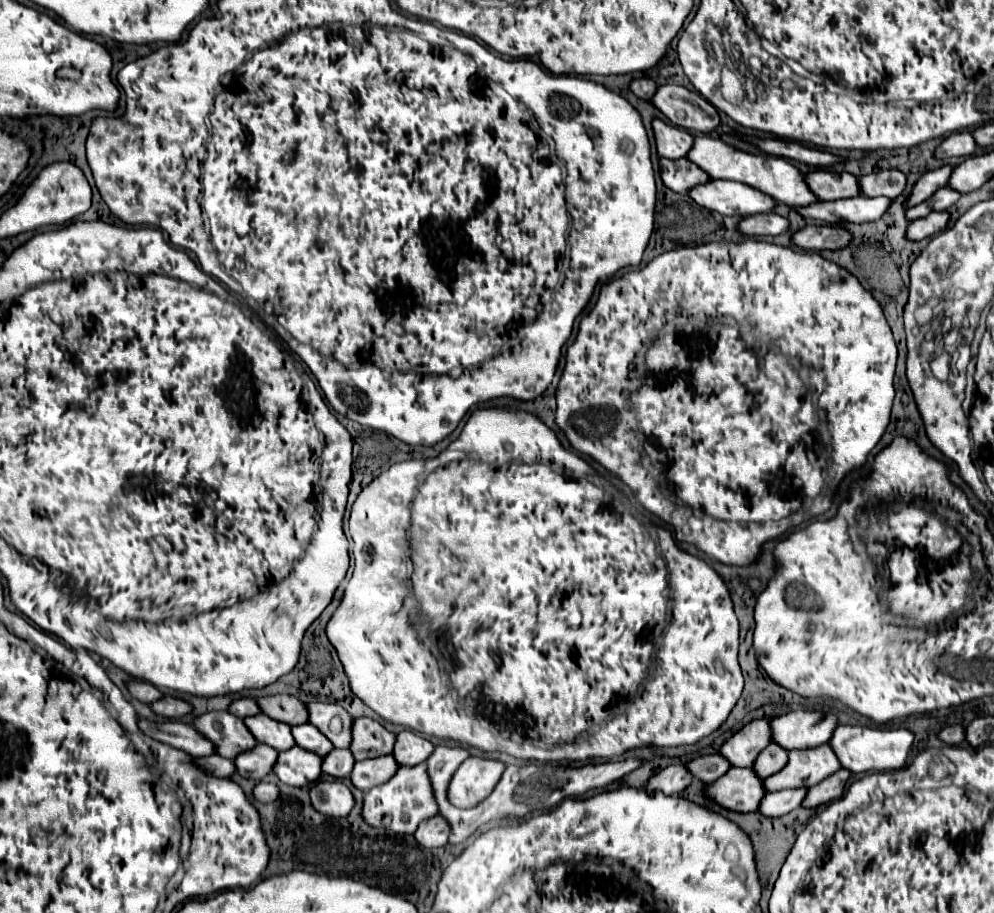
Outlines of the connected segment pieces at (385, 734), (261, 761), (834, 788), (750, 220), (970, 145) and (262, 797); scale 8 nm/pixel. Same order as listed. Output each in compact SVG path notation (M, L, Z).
M358 717L352 721L350 751L356 761L390 755L394 749L394 739L396 737L374 719Z
M258 743L252 749L236 755L236 759L234 759L236 773L240 773L242 777L260 781L266 775L270 775L270 767L274 767L274 755L278 755L278 753L272 747L262 747Z
M836 771L836 773L832 773L828 779L820 781L820 783L814 785L814 787L810 787L810 789L806 791L804 801L802 801L802 807L814 809L814 807L818 807L818 805L824 805L824 803L830 803L830 801L838 799L838 797L842 795L842 789L844 789L848 777L850 777L848 771Z
M760 213L744 217L738 223L738 231L748 237L762 237L762 235L780 235L788 229L788 221L776 213Z
M952 133L950 137L946 137L934 151L936 159L944 159L944 157L968 157L976 151L976 143L972 139L972 135L966 133Z
M262 781L262 783L258 783L258 785L252 789L252 795L254 795L254 799L260 801L260 803L272 803L272 801L278 799L278 787L276 787L274 783Z

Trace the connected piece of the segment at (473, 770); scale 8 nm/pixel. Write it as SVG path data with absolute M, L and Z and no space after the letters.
M480 757L466 759L456 769L448 785L448 801L460 809L476 807L496 787L502 771L504 763L500 761L490 761Z

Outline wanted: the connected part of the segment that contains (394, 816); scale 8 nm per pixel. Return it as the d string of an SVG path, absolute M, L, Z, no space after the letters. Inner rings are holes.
M420 763L414 767L400 767L388 783L372 787L368 793L364 793L362 819L370 827L378 827L382 825L382 819L390 815L390 825L388 825L390 831L412 835L420 825L420 821L436 815L436 809L438 807L434 803L434 795L430 793L430 779L426 775L426 763Z

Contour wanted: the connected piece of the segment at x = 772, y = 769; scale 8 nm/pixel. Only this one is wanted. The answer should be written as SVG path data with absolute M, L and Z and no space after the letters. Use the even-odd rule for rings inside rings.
M768 745L766 751L762 751L762 753L756 757L752 769L754 769L754 773L756 773L760 779L766 779L766 777L778 773L778 771L786 765L786 759L788 759L788 751L782 751L782 749L778 749L778 747L770 747L770 745Z

